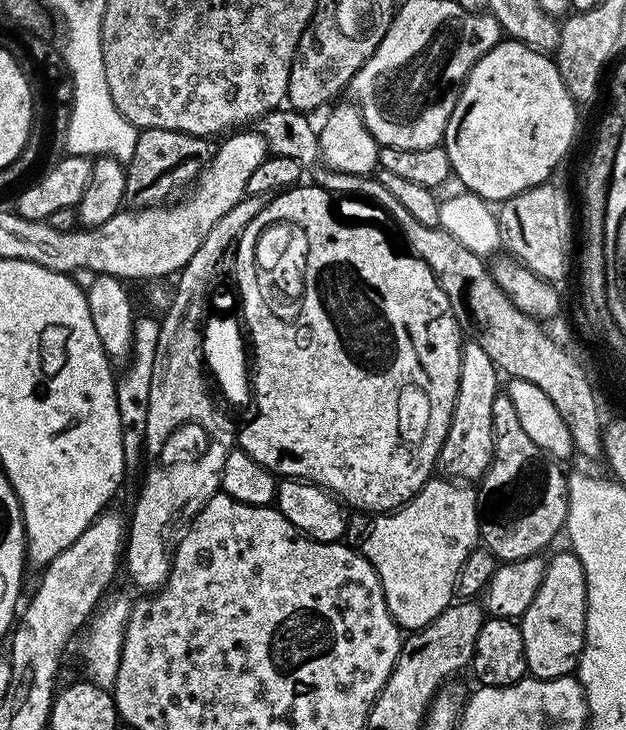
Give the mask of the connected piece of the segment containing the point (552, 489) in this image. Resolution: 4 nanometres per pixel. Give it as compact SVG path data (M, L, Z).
M497 394L494 398L494 410L492 411L492 425L494 426L494 450L492 451L492 461L486 470L486 474L481 476L478 481L478 507L476 513L480 519L480 538L479 543L486 550L490 550L490 554L494 554L497 561L507 562L509 560L521 560L522 558L530 558L531 556L541 555L545 550L544 547L555 538L561 535L562 529L568 522L568 503L570 501L570 480L559 463L553 460L551 456L547 456L538 446L534 446L534 441L527 436L526 430L522 430L522 422L518 422L518 414L514 411L514 402L510 402L510 398L506 394Z

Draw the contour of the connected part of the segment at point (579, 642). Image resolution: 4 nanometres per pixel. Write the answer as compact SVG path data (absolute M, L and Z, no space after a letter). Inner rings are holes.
M571 550L557 554L544 565L544 577L534 602L519 617L522 642L526 642L529 673L537 680L571 676L584 652L584 627L588 617L588 587L582 562Z

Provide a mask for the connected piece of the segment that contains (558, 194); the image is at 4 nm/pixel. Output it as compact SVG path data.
M545 182L522 194L514 194L498 208L500 243L503 251L523 264L538 279L560 286L570 276L570 261L574 256L574 204L553 182Z

